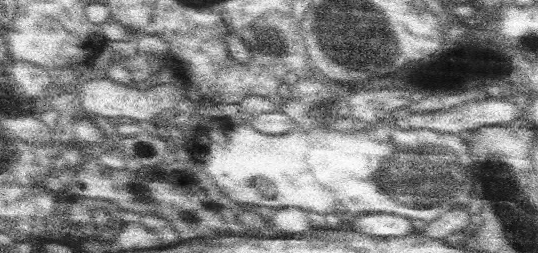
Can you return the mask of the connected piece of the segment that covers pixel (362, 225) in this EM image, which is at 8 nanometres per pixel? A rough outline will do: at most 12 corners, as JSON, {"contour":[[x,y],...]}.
{"contour":[[367,213],[345,223],[371,237],[405,237],[408,217]]}

